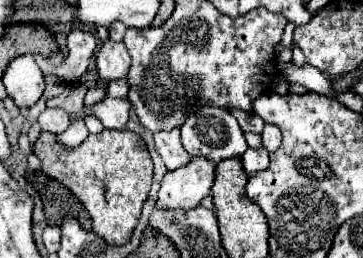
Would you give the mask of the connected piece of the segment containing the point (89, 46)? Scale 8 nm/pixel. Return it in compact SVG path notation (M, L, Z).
M72 30L68 34L68 56L62 64L52 66L44 56L36 56L38 66L44 74L56 74L66 82L78 82L78 78L88 70L90 60L96 52L96 36L84 30Z

